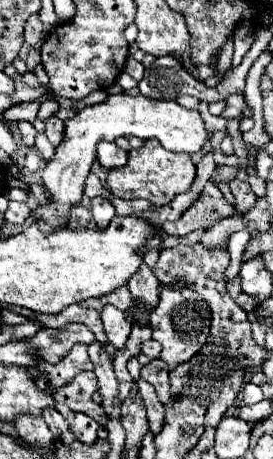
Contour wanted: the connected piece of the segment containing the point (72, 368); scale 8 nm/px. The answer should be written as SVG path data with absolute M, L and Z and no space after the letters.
M78 343L78 345L74 345L74 349L70 349L70 353L62 361L58 361L54 365L48 361L42 361L40 357L34 357L34 367L46 373L50 387L54 387L54 389L62 387L62 385L70 383L80 371L92 371L86 349L88 349L88 345Z

